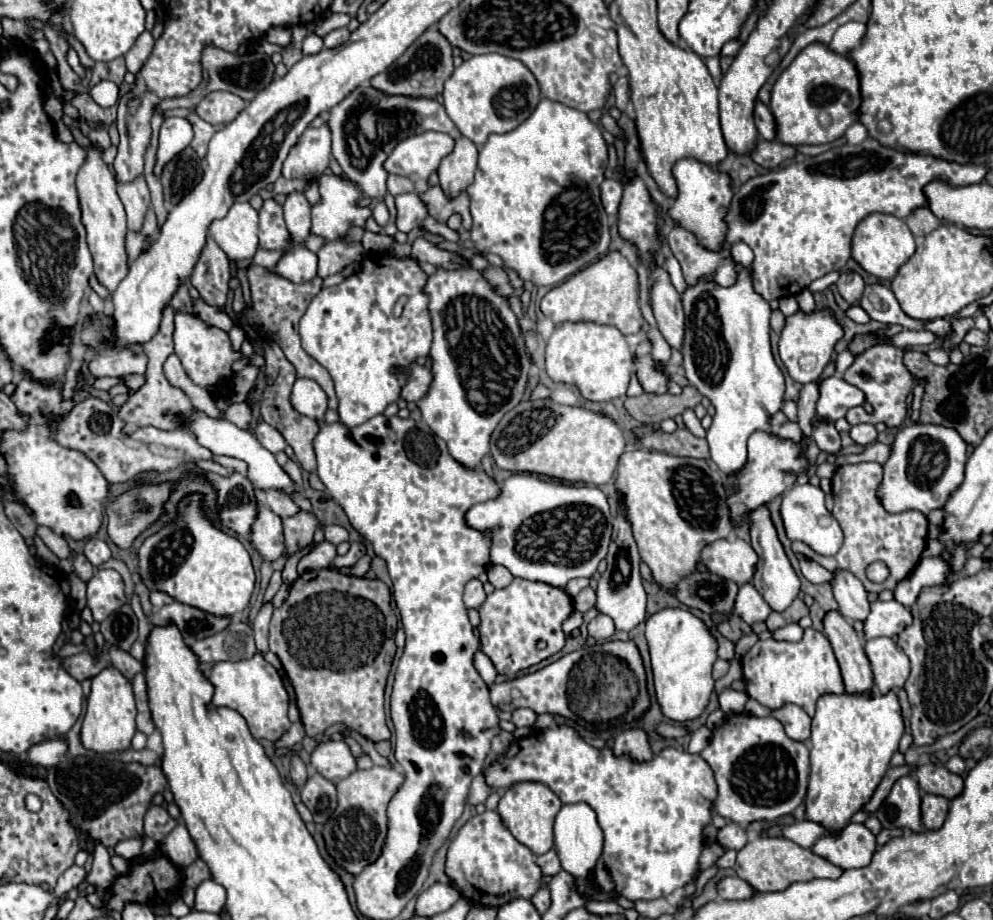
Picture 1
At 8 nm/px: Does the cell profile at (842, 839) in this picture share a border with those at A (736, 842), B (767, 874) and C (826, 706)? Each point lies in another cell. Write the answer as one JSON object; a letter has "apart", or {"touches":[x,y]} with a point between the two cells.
{"A":"apart","B":{"touches":[826,859]},"C":{"touches":[838,830]}}

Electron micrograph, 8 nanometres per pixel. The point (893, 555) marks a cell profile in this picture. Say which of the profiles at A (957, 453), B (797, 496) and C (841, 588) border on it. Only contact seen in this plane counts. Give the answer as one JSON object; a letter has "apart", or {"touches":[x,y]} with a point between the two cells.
{"A":{"touches":[884,506]},"B":{"touches":[821,553]},"C":{"touches":[854,575]}}

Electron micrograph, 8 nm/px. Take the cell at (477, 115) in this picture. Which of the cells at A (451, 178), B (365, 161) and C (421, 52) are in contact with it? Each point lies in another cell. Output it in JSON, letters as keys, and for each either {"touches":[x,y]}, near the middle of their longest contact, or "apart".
{"A":{"touches":[468,139]},"B":{"touches":[448,115]},"C":{"touches":[446,79]}}

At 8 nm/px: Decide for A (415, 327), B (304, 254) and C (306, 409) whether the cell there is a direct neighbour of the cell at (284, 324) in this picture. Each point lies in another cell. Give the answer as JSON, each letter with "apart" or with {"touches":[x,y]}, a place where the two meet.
{"A":{"touches":[326,371]},"B":{"touches":[289,279]},"C":{"touches":[318,385]}}

